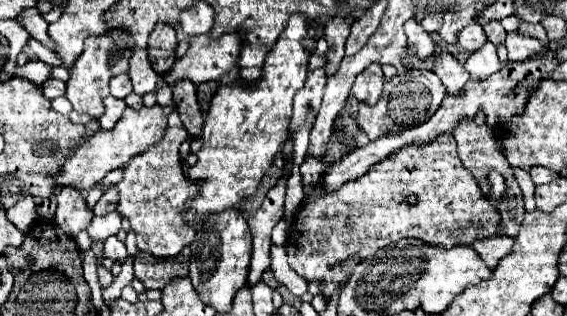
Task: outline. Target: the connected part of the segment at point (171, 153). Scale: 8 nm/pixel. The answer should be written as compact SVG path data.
M159 77L157 83L157 103L161 107L171 107L165 135L157 145L153 145L153 149L133 157L125 165L123 179L117 183L119 189L117 213L131 223L131 231L137 237L139 251L159 259L169 259L175 257L183 247L191 245L195 237L195 229L183 223L183 213L191 203L191 199L197 197L199 187L191 183L183 173L183 163L179 159L179 145L187 139L187 129L179 119L173 93L165 85L163 77Z

